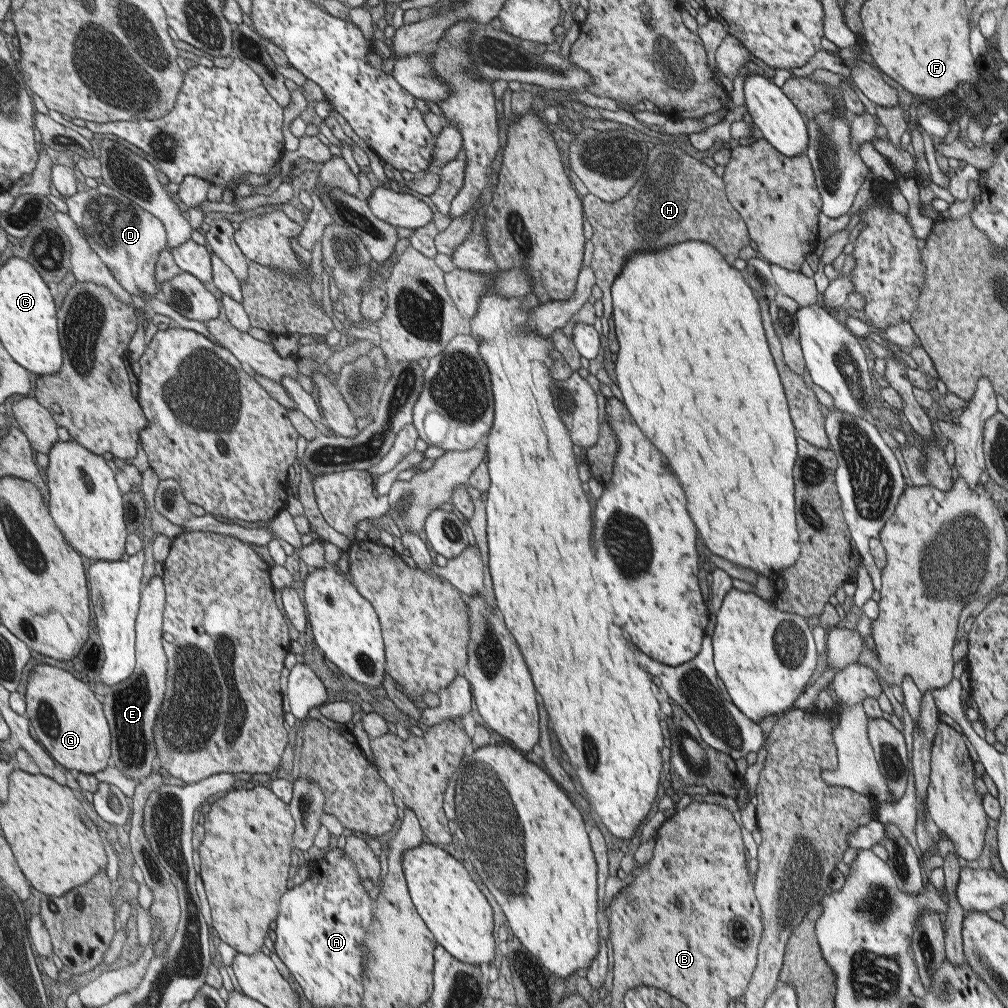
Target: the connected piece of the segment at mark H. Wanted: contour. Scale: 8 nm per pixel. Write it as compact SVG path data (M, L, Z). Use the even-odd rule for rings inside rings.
M662 141L650 146L645 173L635 181L635 184L627 191L627 194L613 202L603 202L600 198L587 193L584 198L584 213L589 216L589 224L592 235L589 241L593 247L592 261L589 264L594 274L594 284L601 289L602 316L600 317L601 334L608 335L608 318L612 316L612 298L610 289L613 281L624 267L625 261L635 253L643 250L658 250L667 248L689 240L697 240L713 246L729 262L737 258L737 252L749 244L744 222L739 220L739 213L735 212L725 200L723 194L723 182L719 176L713 174L711 166L705 166L697 162L695 158L679 150L676 145Z

